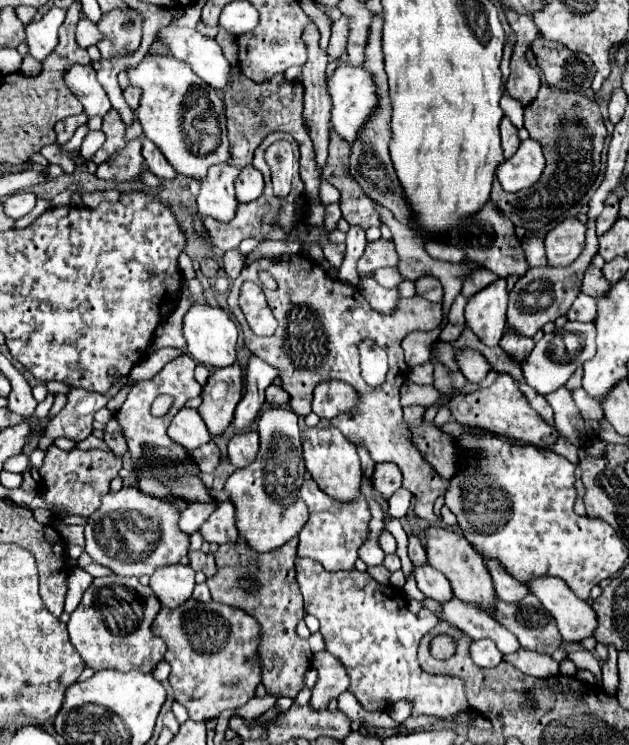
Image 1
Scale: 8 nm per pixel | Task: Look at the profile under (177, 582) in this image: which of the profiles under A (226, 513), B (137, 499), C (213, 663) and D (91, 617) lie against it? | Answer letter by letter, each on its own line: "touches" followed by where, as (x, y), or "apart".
A: apart
B: touches (162, 566)
C: touches (178, 605)
D: touches (155, 596)

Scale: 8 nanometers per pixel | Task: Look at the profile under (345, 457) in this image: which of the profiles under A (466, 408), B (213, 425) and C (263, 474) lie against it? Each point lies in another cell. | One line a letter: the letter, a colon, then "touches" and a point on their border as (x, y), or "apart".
A: apart
B: apart
C: touches (302, 451)

